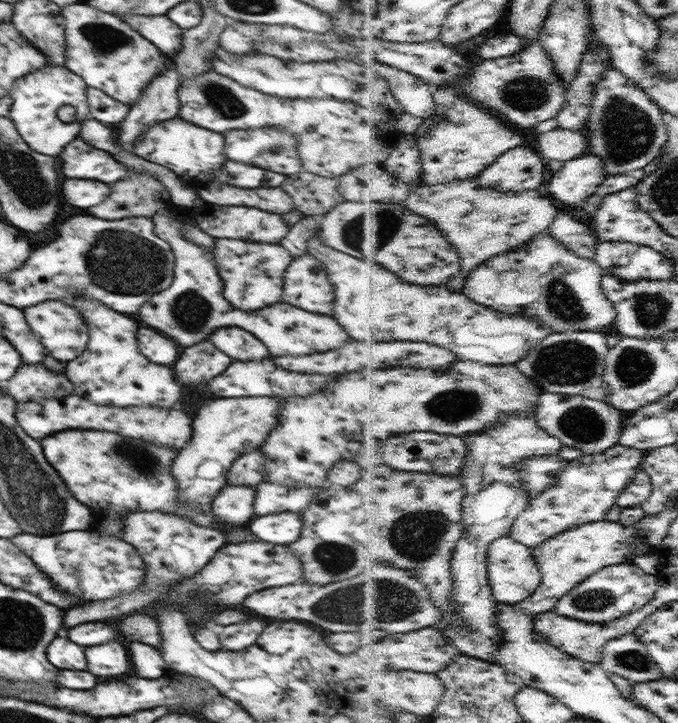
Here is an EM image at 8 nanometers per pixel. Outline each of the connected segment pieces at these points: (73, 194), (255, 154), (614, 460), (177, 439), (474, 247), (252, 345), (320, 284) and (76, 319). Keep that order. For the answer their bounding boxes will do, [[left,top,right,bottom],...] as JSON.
[[62,178,110,208],[223,126,304,176],[510,444,648,550],[16,396,192,451],[404,176,559,292],[212,328,268,360],[282,252,333,316],[23,300,88,363]]

